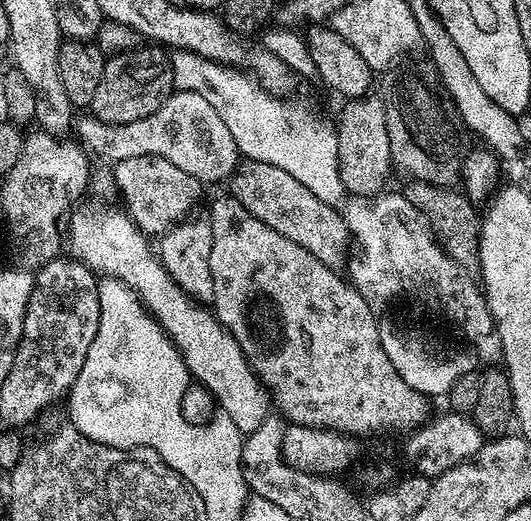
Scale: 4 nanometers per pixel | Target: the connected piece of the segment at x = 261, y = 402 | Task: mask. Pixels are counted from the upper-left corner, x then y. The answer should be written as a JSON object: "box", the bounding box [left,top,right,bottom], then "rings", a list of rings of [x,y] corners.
{"box":[67,202,271,434],"rings":[[[81,202],[70,211],[67,217],[67,252],[80,264],[87,265],[90,270],[105,278],[122,280],[123,283],[140,298],[150,316],[157,319],[161,329],[169,335],[177,351],[185,360],[189,368],[189,375],[196,383],[203,385],[217,399],[220,411],[227,415],[228,423],[233,424],[242,434],[259,430],[259,426],[271,415],[271,397],[269,391],[261,384],[261,380],[253,373],[253,367],[247,362],[239,342],[235,342],[233,335],[228,332],[212,311],[204,303],[189,299],[189,295],[167,274],[155,255],[155,248],[151,245],[150,237],[146,236],[134,224],[124,211],[111,212],[99,204],[85,204]]]}

